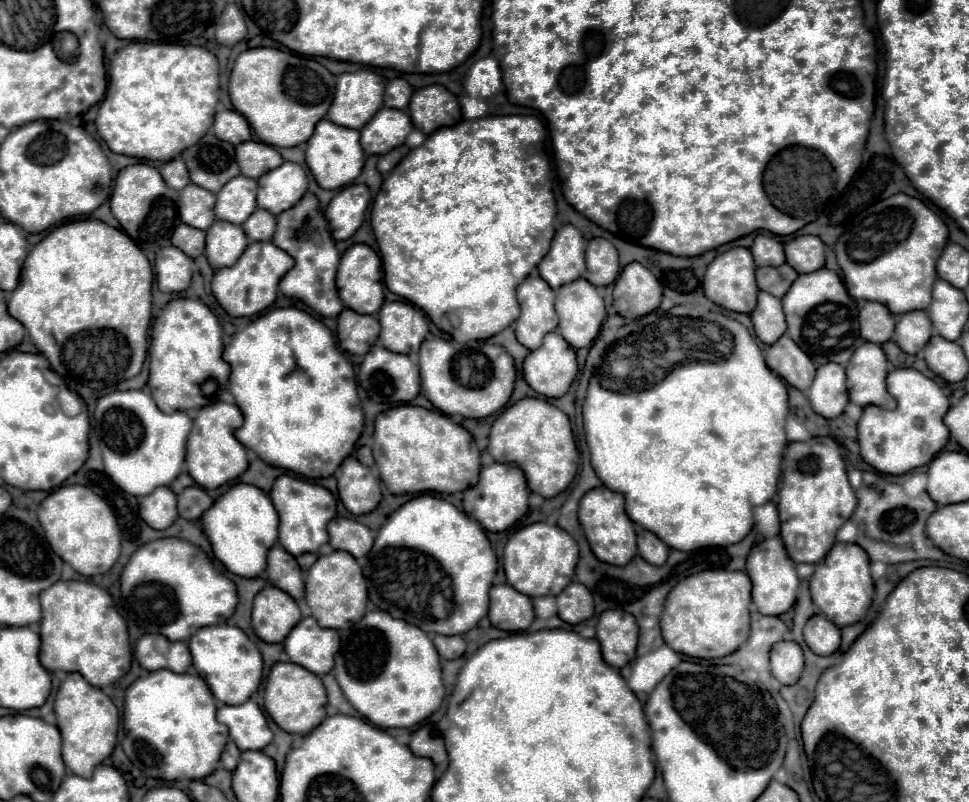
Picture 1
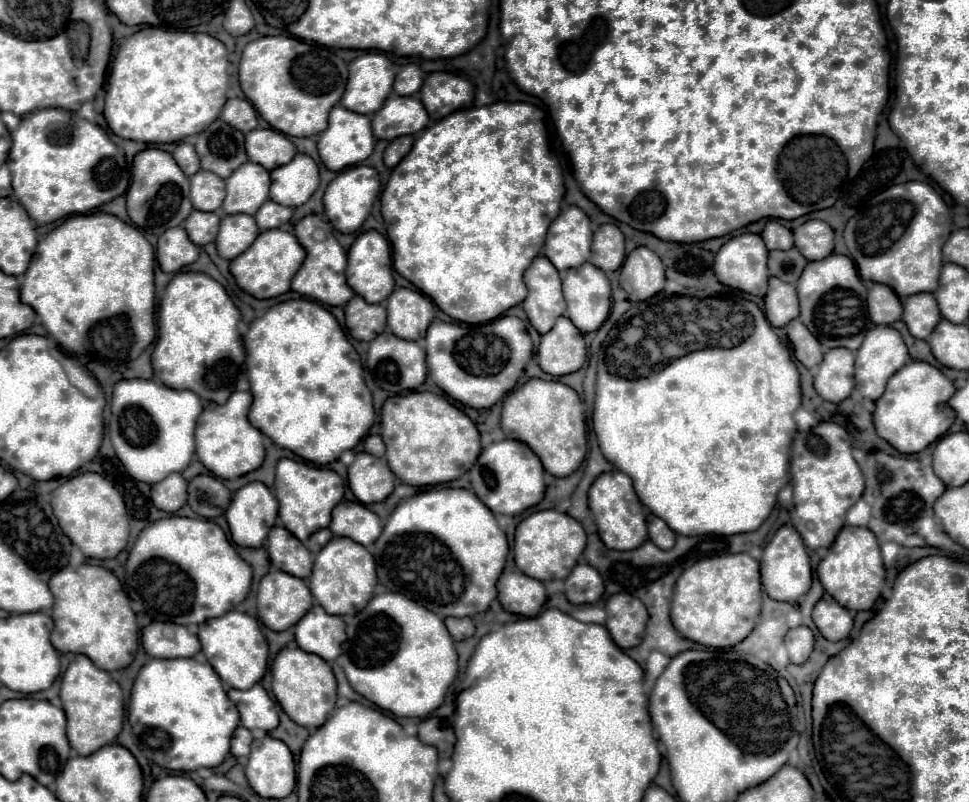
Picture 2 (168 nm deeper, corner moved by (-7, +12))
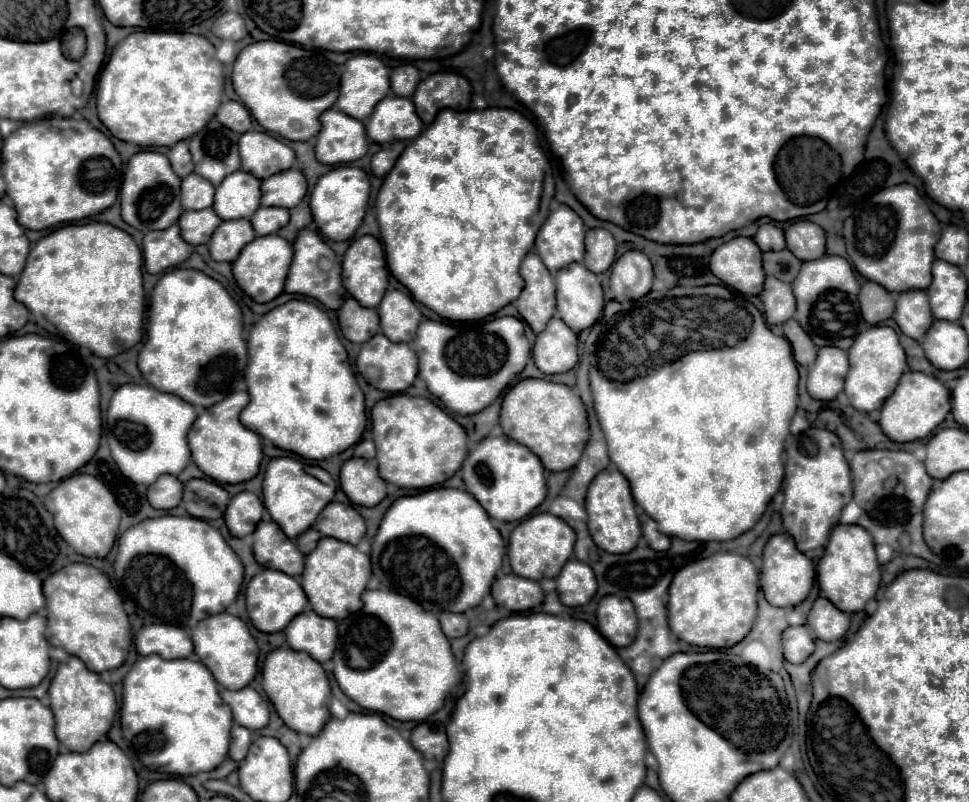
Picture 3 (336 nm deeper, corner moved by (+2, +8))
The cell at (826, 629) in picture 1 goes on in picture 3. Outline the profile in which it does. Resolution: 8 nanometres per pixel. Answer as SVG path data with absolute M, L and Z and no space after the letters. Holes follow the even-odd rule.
M816 598L812 610L808 614L808 626L812 628L814 636L824 642L840 640L850 628L850 616L840 612L830 600Z

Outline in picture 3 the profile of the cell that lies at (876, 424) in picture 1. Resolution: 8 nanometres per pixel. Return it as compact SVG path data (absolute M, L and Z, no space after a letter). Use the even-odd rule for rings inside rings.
M904 372L904 376L900 376L900 384L896 386L896 392L892 392L888 400L884 400L884 408L880 408L878 424L890 440L900 444L914 442L934 432L948 412L950 412L950 392L940 380L924 372Z

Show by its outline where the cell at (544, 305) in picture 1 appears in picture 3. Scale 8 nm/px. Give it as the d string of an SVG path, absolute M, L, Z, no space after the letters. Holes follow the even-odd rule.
M530 252L524 258L520 266L520 276L526 284L514 306L518 308L520 316L528 322L528 326L534 330L534 334L540 334L556 312L554 280L548 268L544 268L540 256L536 256L534 252Z

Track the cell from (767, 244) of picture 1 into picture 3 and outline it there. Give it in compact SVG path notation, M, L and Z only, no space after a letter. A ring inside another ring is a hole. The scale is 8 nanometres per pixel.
M762 224L754 236L756 244L760 246L762 252L770 252L770 250L784 250L786 242L784 242L784 232L774 226L774 224Z

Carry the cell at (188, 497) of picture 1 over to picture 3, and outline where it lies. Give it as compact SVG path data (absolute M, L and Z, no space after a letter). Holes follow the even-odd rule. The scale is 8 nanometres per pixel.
M206 478L190 480L184 484L184 508L190 516L202 518L202 520L216 520L222 518L226 506L228 506L228 492Z

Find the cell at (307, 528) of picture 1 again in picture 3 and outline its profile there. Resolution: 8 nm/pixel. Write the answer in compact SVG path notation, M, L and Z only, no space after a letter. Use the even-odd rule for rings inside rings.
M274 458L270 460L264 476L264 506L270 512L272 520L280 524L282 532L296 540L300 534L304 534L308 528L314 526L316 516L320 510L332 502L336 492L336 482L318 466L310 466L296 458Z

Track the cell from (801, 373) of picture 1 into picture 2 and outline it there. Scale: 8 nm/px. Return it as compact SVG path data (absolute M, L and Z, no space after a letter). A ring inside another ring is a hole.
M791 320L787 324L787 338L793 344L793 352L795 358L805 364L809 370L815 368L817 364L821 364L823 360L823 350L819 340L805 328L805 324L801 324L801 320Z

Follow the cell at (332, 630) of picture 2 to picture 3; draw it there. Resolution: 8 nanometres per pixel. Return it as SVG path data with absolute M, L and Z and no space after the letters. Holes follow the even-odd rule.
M306 610L284 630L292 650L308 652L316 662L332 658L336 648L336 622L318 616L314 610Z

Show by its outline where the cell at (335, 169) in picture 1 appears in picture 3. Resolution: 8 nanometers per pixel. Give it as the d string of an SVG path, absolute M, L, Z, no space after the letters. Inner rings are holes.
M330 108L320 116L322 130L316 136L316 158L326 166L346 164L362 158L368 150L364 124L352 116Z

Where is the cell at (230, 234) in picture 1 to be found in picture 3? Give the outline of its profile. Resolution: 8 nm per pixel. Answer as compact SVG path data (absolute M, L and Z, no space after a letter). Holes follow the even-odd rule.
M250 220L222 222L212 234L212 240L208 242L210 256L216 262L234 262L240 250L244 248L244 244L252 242L254 238L256 234Z

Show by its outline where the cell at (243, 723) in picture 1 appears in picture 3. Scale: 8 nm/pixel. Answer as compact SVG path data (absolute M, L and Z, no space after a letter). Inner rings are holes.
M246 686L236 692L222 690L220 696L232 708L236 724L244 724L248 730L262 730L268 724L268 700L264 700L254 688Z

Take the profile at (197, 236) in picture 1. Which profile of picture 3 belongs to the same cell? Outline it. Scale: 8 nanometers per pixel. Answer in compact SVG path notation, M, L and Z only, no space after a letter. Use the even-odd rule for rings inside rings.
M204 208L204 210L196 210L196 212L184 212L178 220L180 234L192 246L206 244L220 222L222 220L216 216L216 212L212 208Z

